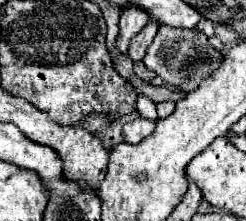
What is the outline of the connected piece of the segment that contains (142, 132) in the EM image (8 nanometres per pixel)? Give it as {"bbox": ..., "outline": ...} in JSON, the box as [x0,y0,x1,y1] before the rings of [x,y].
{"bbox":[123,118,155,144],"outline":[[[135,118],[135,120],[123,124],[123,140],[129,144],[139,144],[153,130],[155,130],[155,122],[145,120],[145,118]]]}

